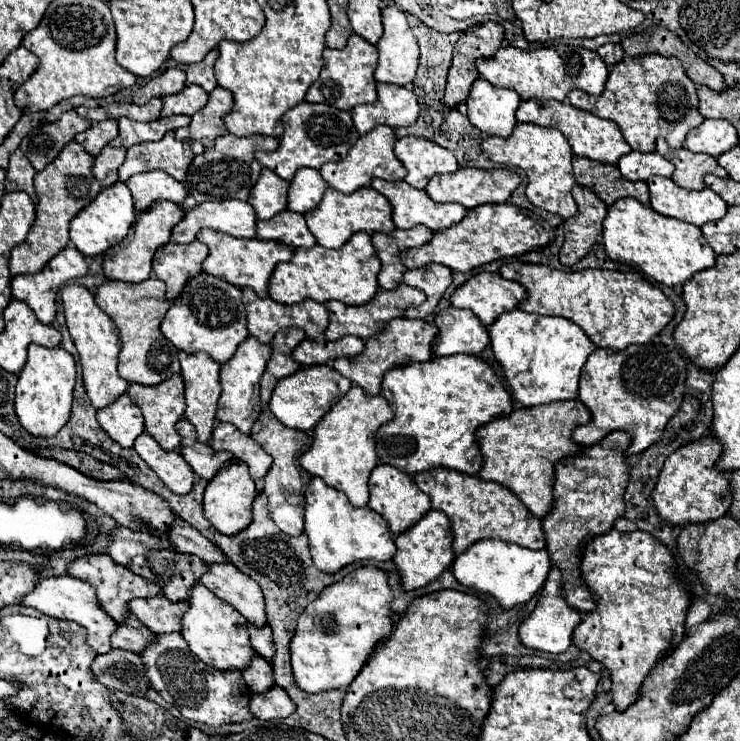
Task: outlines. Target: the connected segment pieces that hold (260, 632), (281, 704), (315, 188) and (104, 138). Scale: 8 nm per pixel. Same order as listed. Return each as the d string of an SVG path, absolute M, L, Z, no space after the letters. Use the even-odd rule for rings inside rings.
M248 623L248 633L250 633L250 643L254 651L266 659L274 655L274 643L272 643L272 633L270 625L260 625L256 627L254 623Z
M278 685L264 693L250 693L250 713L262 721L288 717L294 713L294 703Z
M298 169L294 179L290 181L288 209L298 213L306 213L314 209L320 203L326 189L328 185L322 181L316 169Z
M106 119L102 123L92 123L90 129L78 133L74 137L74 141L78 141L86 153L90 153L92 157L98 155L102 151L102 147L106 147L114 137L118 135L118 123L114 119Z

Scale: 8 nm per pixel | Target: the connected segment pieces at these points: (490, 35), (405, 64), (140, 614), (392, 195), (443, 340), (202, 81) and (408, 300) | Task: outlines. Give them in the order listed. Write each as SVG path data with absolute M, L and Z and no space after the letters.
M494 21L472 27L458 39L444 95L448 107L458 107L468 99L470 87L478 79L478 71L474 65L476 59L494 55L500 49L502 39L504 39L504 29L500 23Z
M386 7L382 11L384 35L376 43L378 67L376 81L408 85L416 77L418 69L418 43L408 27L406 15L398 7Z
M162 595L132 599L128 611L134 613L152 633L172 633L180 631L180 617L186 611L186 601L168 601Z
M372 179L370 183L372 189L376 189L378 193L382 193L390 205L392 205L392 221L398 229L410 229L414 225L426 225L432 231L440 231L440 229L448 229L454 223L458 223L464 215L466 209L458 203L436 203L432 201L424 191L418 191L414 187L410 187L406 181L398 181L398 183L388 183L384 179Z
M448 309L440 311L434 317L438 335L434 341L434 353L440 355L480 355L488 345L488 329L478 323L474 313L466 309Z
M212 49L200 63L186 65L186 75L188 75L186 85L198 85L206 93L210 93L216 87L216 77L214 77L214 69L212 69L216 59L218 59L218 49Z
M400 283L392 291L384 291L384 289L378 291L374 295L374 299L368 301L368 303L364 303L364 305L344 305L340 301L330 301L330 303L326 303L326 309L330 313L330 323L328 323L326 331L324 331L324 335L330 341L334 341L338 337L344 337L344 335L356 335L356 337L360 337L360 339L366 341L368 337L372 337L374 333L378 333L378 321L390 321L394 317L402 317L402 313L404 313L406 307L420 305L424 299L426 299L426 295L420 289L410 287L406 283Z

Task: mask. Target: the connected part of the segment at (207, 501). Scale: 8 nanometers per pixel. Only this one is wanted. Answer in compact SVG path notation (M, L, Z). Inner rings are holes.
M234 459L236 463L230 463L222 467L214 479L206 485L204 491L204 517L224 535L236 535L238 531L246 529L250 525L250 511L252 511L252 501L256 497L256 485L252 477L248 475L248 469L242 461Z

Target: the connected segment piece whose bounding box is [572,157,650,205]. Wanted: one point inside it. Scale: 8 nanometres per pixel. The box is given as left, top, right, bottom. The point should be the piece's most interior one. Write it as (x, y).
(605, 180)

